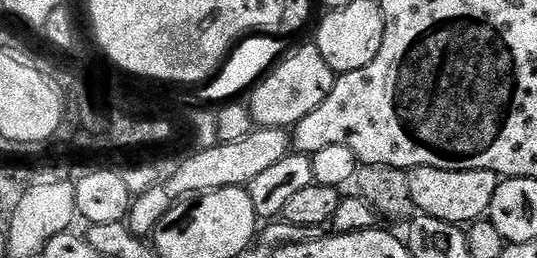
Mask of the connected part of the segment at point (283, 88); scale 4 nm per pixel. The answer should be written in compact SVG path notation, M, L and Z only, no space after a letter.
M315 42L302 43L293 46L251 88L250 110L252 122L257 128L282 127L291 129L295 127L298 121L302 121L302 117L306 117L306 113L314 113L314 109L318 109L318 105L322 105L322 101L326 101L330 89L336 83L337 72L332 71L330 65L326 65L326 57L322 57Z

